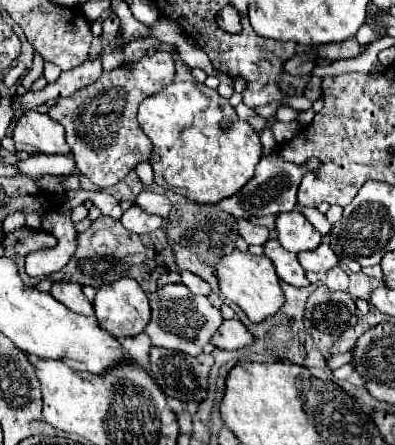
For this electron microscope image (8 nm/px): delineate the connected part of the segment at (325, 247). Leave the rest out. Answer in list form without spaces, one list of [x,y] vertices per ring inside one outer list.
[[[323,240],[321,246],[315,248],[315,250],[299,252],[297,258],[299,258],[299,264],[301,264],[307,272],[311,270],[311,272],[317,272],[317,274],[327,272],[329,268],[333,268],[333,266],[339,262],[337,254],[331,250],[331,246],[329,246],[327,240]]]

